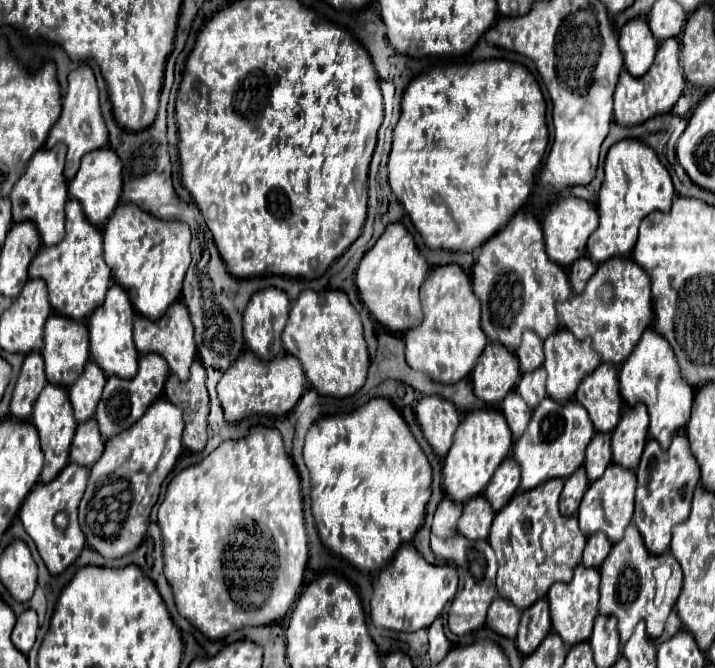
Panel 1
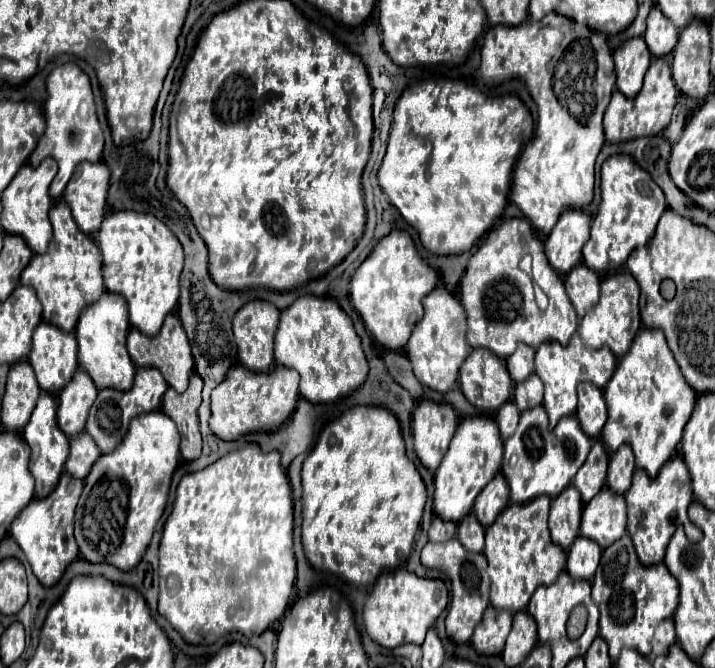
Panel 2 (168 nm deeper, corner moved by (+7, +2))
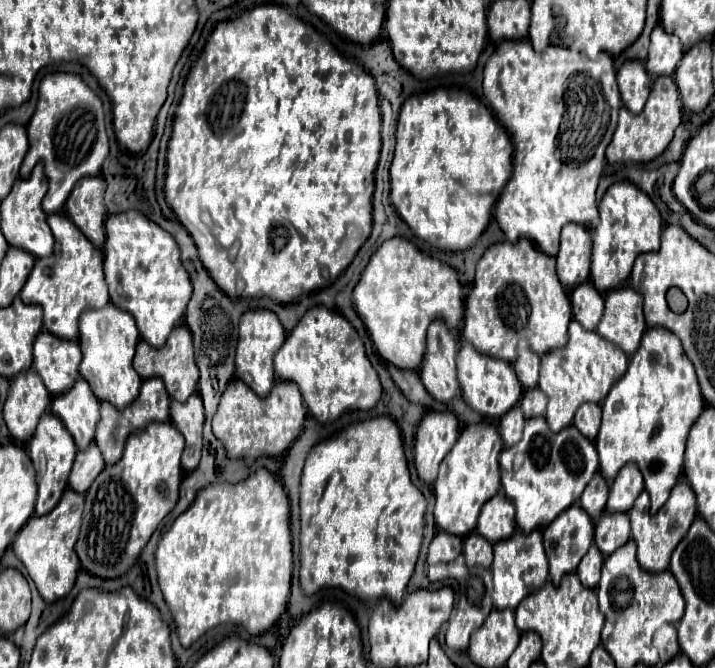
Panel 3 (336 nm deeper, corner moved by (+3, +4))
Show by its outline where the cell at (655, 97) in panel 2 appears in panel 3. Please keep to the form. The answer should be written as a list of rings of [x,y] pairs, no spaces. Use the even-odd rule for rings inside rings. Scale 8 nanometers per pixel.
[[[662,75],[654,79],[650,97],[642,109],[642,113],[632,115],[626,107],[620,107],[620,117],[618,117],[618,127],[614,131],[614,137],[606,149],[606,159],[610,163],[642,163],[642,161],[652,161],[658,157],[670,139],[674,137],[676,127],[682,121],[682,101],[676,89],[676,83],[672,75]]]

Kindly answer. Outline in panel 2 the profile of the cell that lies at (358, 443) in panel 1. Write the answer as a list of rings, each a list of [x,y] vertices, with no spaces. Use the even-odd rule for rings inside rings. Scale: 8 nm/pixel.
[[[352,407],[328,422],[302,465],[302,545],[316,571],[330,571],[348,583],[372,585],[382,573],[402,567],[412,551],[426,503],[424,483],[406,455],[396,417],[382,407]]]

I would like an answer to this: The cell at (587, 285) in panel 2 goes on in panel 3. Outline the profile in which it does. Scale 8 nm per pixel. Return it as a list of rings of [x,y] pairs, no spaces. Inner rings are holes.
[[[586,281],[570,291],[570,301],[574,319],[580,321],[584,329],[594,331],[604,311],[604,295],[596,291],[596,287],[590,281]]]

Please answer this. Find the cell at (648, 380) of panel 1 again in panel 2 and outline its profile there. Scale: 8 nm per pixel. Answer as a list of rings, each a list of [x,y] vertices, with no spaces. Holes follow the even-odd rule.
[[[642,327],[638,331],[630,351],[618,359],[614,377],[604,389],[604,399],[608,407],[608,421],[600,435],[604,447],[614,453],[620,445],[630,445],[636,467],[644,469],[650,479],[656,479],[662,465],[676,455],[682,429],[698,399],[678,369],[662,329]]]

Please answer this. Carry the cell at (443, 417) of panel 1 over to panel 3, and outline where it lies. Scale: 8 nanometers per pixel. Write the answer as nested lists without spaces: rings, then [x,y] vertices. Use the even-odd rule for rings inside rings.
[[[428,411],[414,437],[414,461],[422,481],[434,483],[442,459],[460,435],[458,417],[450,411]]]

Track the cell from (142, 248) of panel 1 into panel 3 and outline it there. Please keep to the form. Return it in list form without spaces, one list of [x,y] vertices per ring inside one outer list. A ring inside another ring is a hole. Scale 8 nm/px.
[[[126,211],[118,215],[108,215],[106,219],[106,243],[104,243],[104,275],[106,283],[110,287],[110,301],[128,311],[138,325],[138,331],[142,333],[142,339],[150,343],[152,347],[162,347],[172,331],[174,325],[178,325],[184,317],[184,309],[188,305],[192,285],[188,279],[188,271],[184,269],[180,261],[180,251],[174,239],[170,239],[170,233],[166,233],[160,225],[144,217],[140,211]]]

